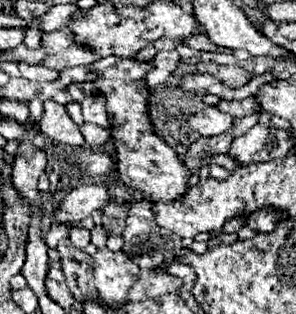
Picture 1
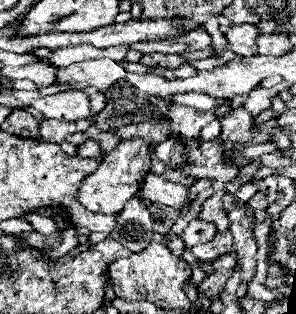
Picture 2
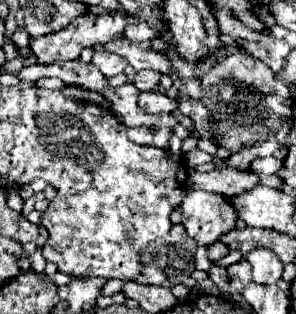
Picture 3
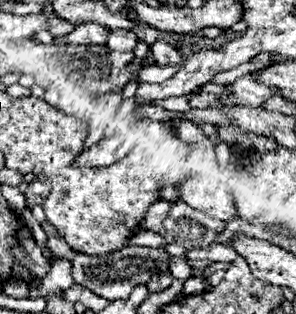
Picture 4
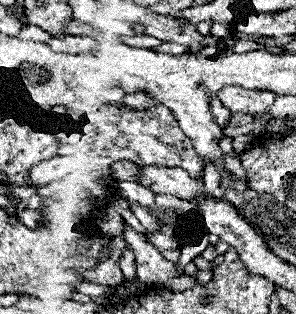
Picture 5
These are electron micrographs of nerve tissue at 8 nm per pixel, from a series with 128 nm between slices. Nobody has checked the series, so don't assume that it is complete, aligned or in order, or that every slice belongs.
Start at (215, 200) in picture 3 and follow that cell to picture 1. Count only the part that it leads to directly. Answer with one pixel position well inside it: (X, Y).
(148, 246)

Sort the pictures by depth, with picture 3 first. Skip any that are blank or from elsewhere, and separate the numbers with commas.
3, 4, 5, 2, 1

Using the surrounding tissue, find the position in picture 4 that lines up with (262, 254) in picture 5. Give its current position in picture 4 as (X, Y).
(278, 263)

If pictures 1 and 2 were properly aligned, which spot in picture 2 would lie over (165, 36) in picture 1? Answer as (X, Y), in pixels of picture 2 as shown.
(143, 42)

